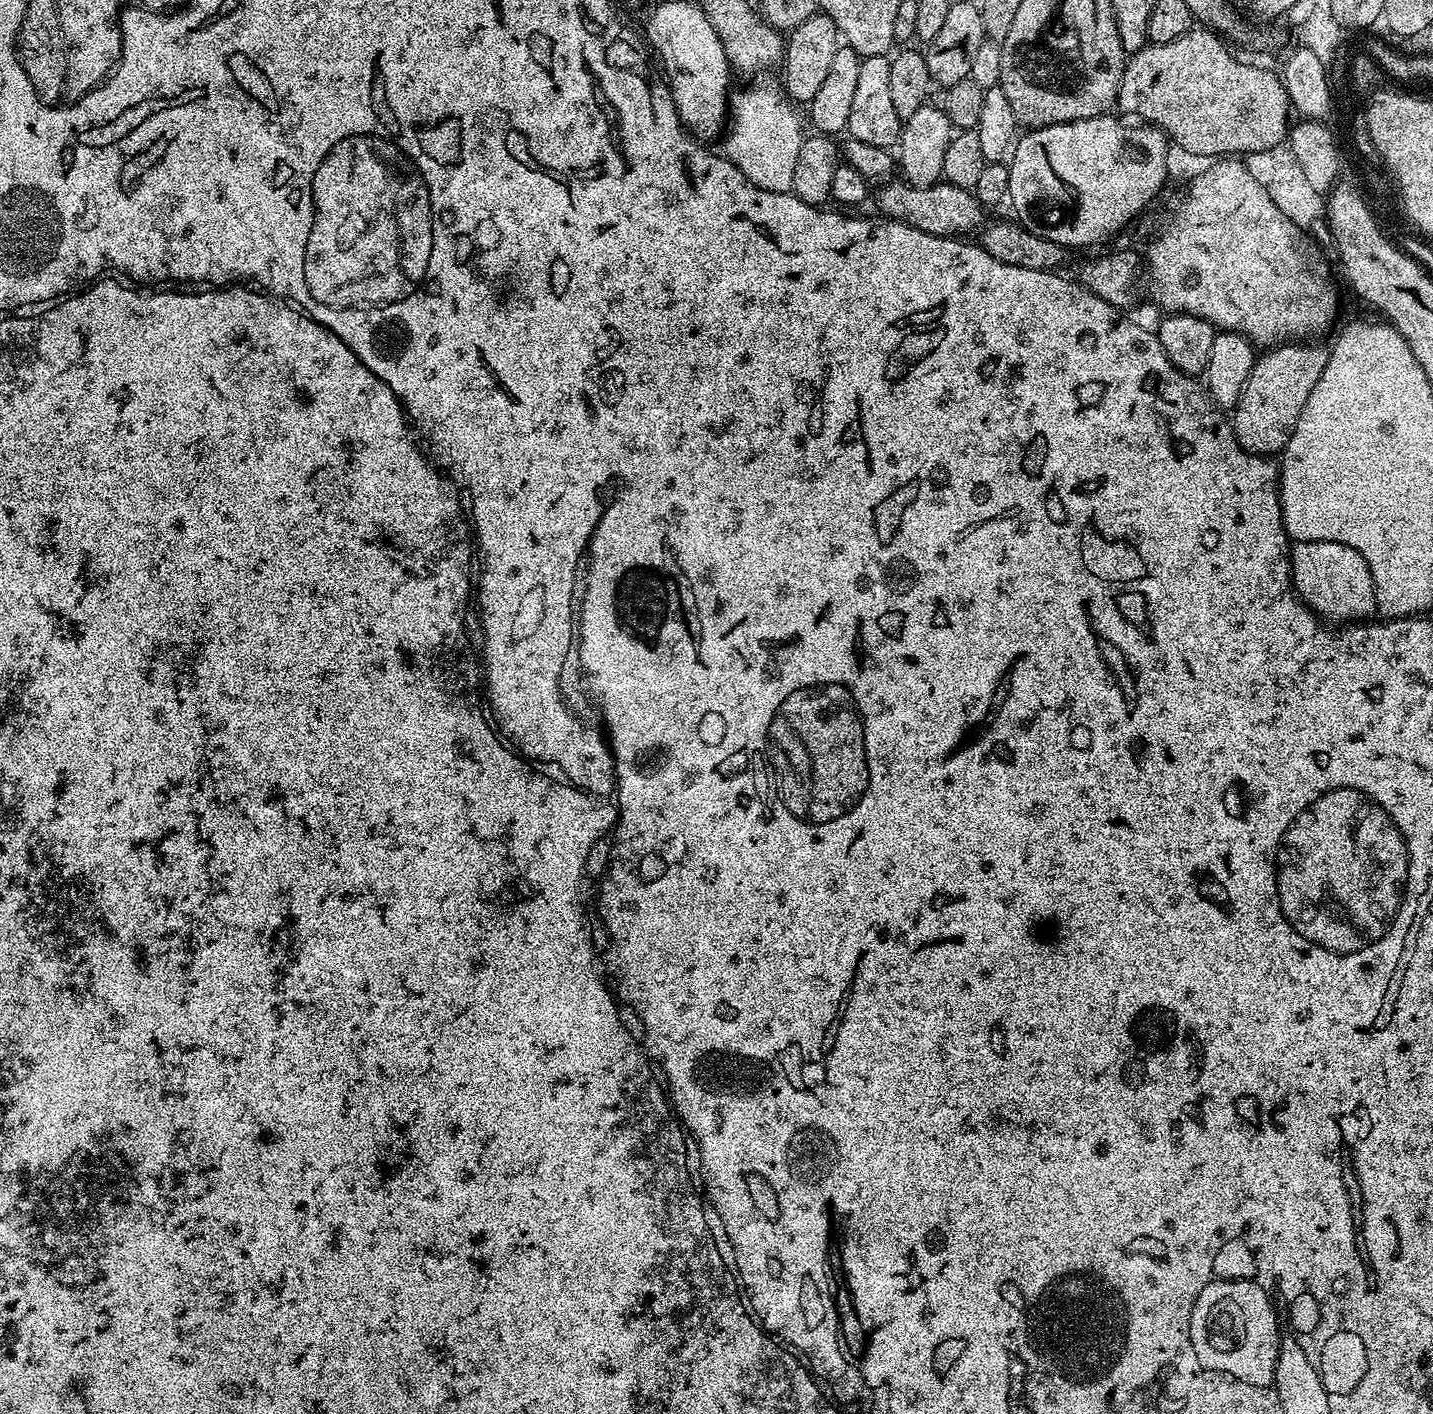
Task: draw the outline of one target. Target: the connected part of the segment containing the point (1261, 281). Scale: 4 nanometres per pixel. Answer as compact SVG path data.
M1220 158L1209 163L1205 172L1200 172L1188 184L1188 193L1180 200L1176 213L1160 228L1160 233L1148 244L1148 292L1152 300L1164 314L1183 314L1197 316L1210 322L1217 330L1237 332L1253 345L1275 346L1289 342L1312 342L1316 336L1324 336L1332 328L1336 315L1340 312L1340 296L1336 293L1336 284L1328 273L1328 264L1320 257L1320 252L1307 240L1305 229L1300 228L1278 208L1269 189L1250 174L1247 163L1240 158Z

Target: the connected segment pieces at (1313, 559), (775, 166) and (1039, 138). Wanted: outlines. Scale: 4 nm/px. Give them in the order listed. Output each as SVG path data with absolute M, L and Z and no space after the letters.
M1297 541L1290 550L1289 564L1293 591L1321 619L1337 623L1360 622L1371 617L1376 609L1373 576L1366 560L1345 543Z
M760 82L731 93L730 123L723 137L722 152L754 186L771 192L791 192L794 166L806 137L804 132L800 133L800 116L792 109L793 101L779 87L756 83Z
M1112 114L1103 116L1095 116L1094 118L1086 118L1078 122L1066 122L1065 124L1055 124L1054 126L1046 126L1045 128L1033 128L1025 131L1021 135L1018 142L1018 150L1014 150L1014 158L1008 164L1008 173L1010 174L1010 190L1008 191L1008 200L1010 204L1016 207L1016 212L1020 216L1024 216L1028 212L1028 208L1032 208L1035 204L1049 204L1050 207L1060 207L1064 211L1064 217L1057 224L1052 224L1048 229L1042 232L1044 238L1050 242L1060 244L1065 250L1071 248L1084 248L1087 244L1100 244L1103 240L1111 238L1115 232L1120 232L1160 191L1164 188L1164 179L1168 176L1168 148L1170 149L1170 141L1159 128L1147 122L1128 122L1132 124L1123 124L1120 120L1115 120Z

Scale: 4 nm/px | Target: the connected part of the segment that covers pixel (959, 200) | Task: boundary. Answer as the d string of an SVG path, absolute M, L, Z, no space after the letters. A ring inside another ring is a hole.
M903 178L889 179L879 187L876 204L884 211L883 215L890 220L901 220L910 228L917 228L926 234L964 238L967 232L974 231L976 227L979 229L985 223L986 209L969 189L947 182L937 182L928 188L916 188Z

